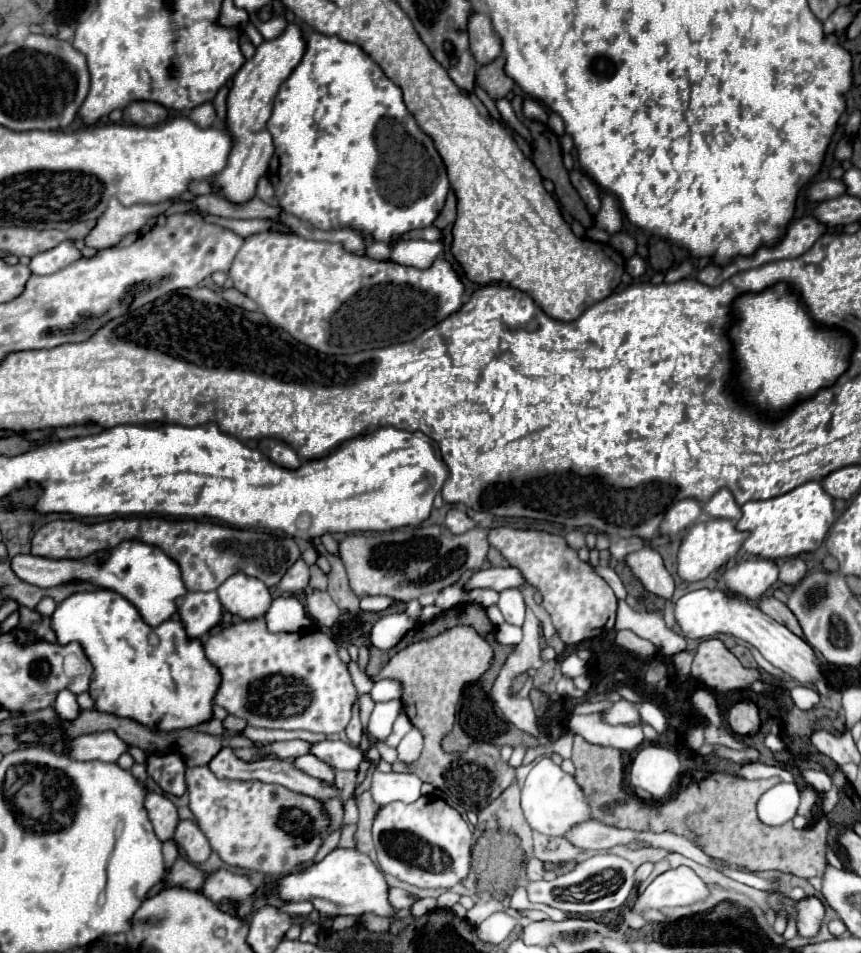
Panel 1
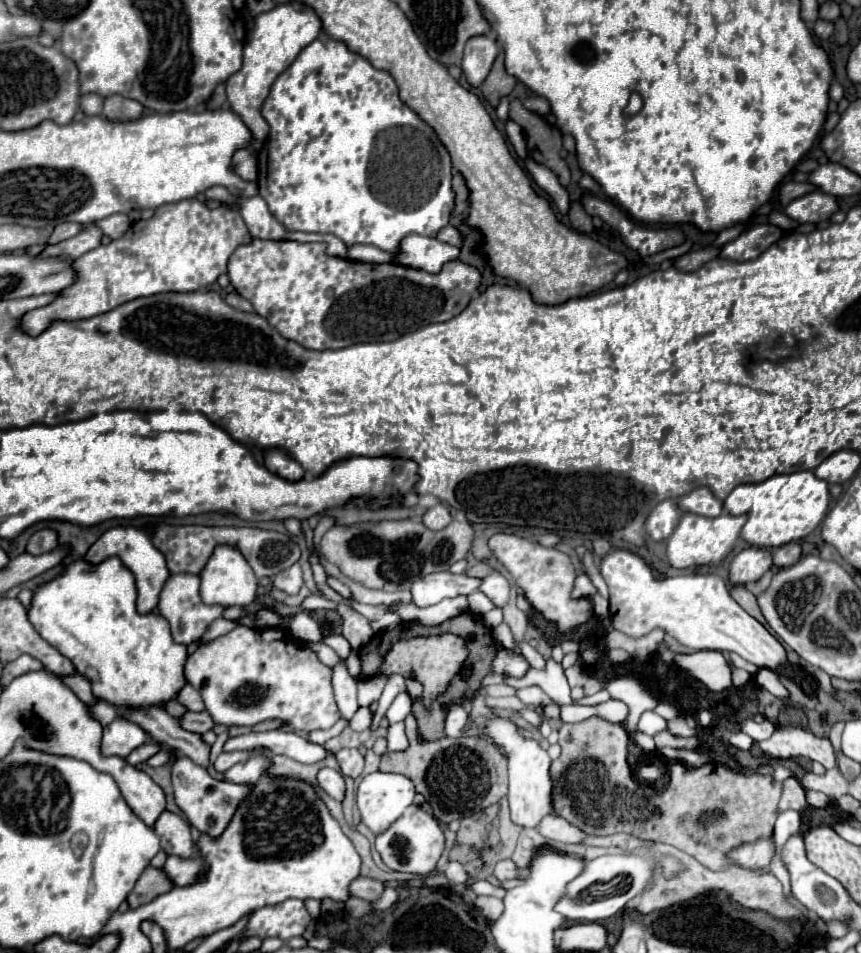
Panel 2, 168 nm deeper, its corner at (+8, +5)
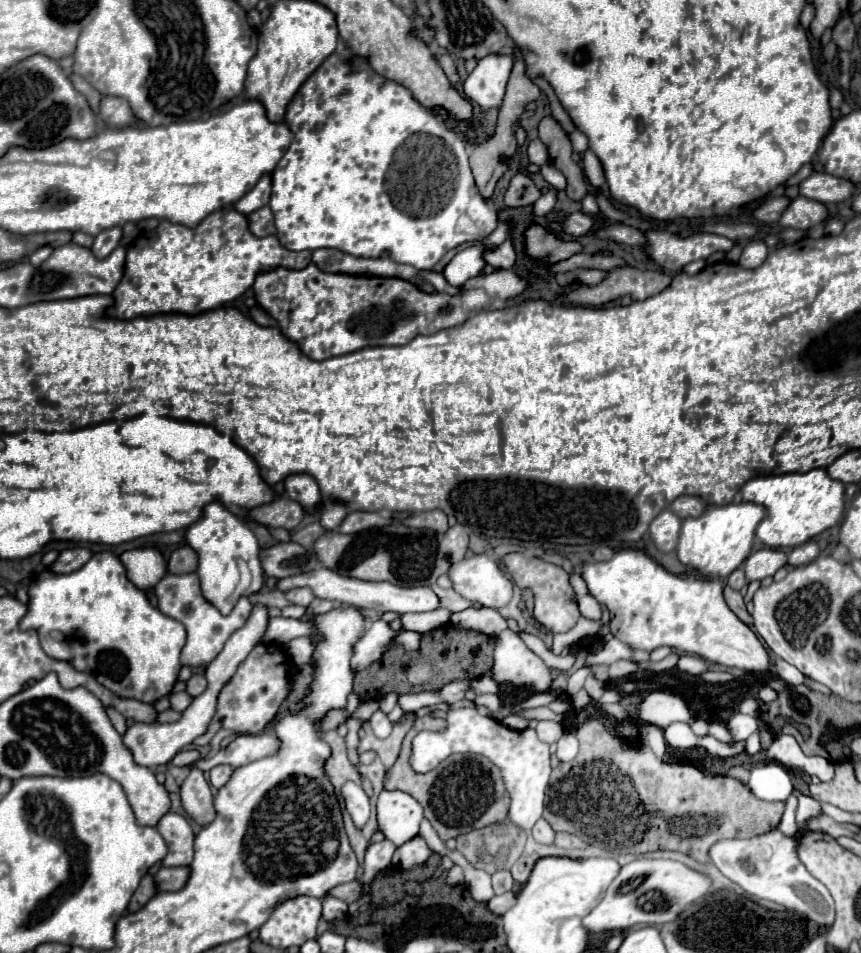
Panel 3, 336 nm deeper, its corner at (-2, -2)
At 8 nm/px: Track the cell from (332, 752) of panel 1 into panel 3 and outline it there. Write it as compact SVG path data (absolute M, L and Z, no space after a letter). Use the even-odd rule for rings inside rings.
M260 732L260 734L244 734L238 736L234 742L230 742L226 748L222 748L214 758L200 760L196 766L202 770L210 770L218 764L230 764L232 768L250 764L252 760L260 760L264 756L272 756L280 750L280 740L276 740L276 734L272 732Z

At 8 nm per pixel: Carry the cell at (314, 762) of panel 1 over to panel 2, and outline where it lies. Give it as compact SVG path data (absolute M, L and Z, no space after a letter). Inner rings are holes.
M322 769L318 773L318 785L330 795L334 797L336 801L342 801L344 799L344 793L346 793L346 785L344 785L344 777L340 771L336 769Z

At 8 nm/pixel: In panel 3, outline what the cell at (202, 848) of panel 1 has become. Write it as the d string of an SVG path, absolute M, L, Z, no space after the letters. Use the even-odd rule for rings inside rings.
M168 812L162 822L156 824L156 830L160 832L162 826L162 838L168 844L168 854L162 860L162 866L190 866L194 858L194 832L188 820L180 814Z

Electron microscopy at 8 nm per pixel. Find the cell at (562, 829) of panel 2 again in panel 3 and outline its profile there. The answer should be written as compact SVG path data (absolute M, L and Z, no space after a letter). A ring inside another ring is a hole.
M538 820L536 826L532 828L532 836L534 836L534 840L540 842L540 844L554 844L556 832L552 830L552 826L550 826L546 820Z

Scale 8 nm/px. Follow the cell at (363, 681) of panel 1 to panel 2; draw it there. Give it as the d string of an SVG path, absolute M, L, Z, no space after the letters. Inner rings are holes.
M308 641L308 643L304 643L304 647L312 649L312 651L318 655L318 659L320 659L324 665L328 665L328 667L334 667L334 665L340 661L340 657L338 657L328 645L324 645L324 643L312 643L312 641Z

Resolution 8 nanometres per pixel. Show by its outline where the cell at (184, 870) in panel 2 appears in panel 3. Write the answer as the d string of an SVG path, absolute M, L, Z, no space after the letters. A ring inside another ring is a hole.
M188 866L160 868L158 874L154 876L154 880L156 880L156 884L158 884L158 888L162 892L178 892L188 882L188 876L190 876L190 868Z

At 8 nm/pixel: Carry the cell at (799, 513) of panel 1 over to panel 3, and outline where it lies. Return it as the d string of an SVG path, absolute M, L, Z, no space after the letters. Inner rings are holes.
M824 468L806 474L762 476L748 480L742 490L742 502L754 502L766 508L766 518L758 524L756 536L768 548L794 548L816 534L836 526L844 512L844 484L832 480Z

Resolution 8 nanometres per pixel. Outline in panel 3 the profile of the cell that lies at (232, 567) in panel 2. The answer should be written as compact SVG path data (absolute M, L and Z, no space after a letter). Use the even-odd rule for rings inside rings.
M218 502L208 504L204 508L204 518L194 522L188 528L186 540L198 552L198 570L196 570L196 574L200 578L202 594L222 614L228 614L234 608L234 602L230 602L230 596L236 590L236 584L240 580L238 560L244 560L248 564L250 572L252 572L252 584L244 592L244 596L252 596L252 594L260 592L260 588L264 586L264 574L262 574L260 560L258 560L260 546L258 546L258 540L256 540L254 532L238 516L234 516L228 508L224 508L222 504L218 504Z

